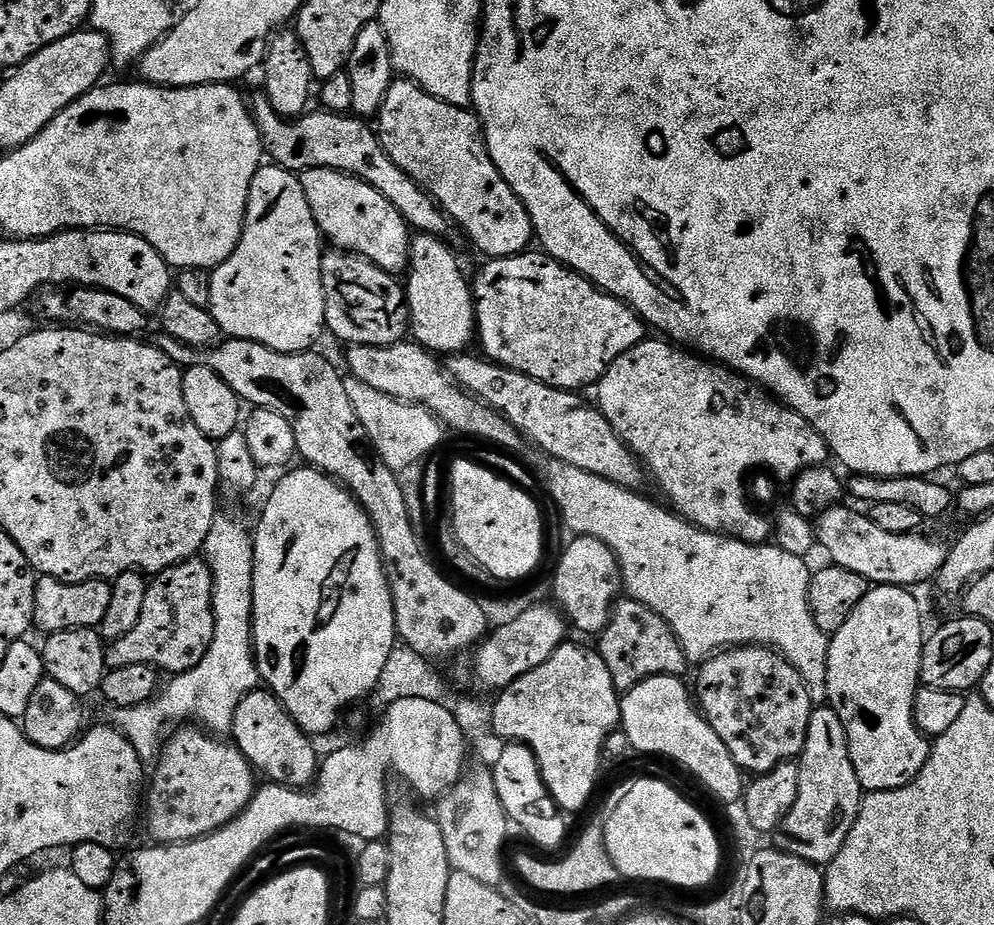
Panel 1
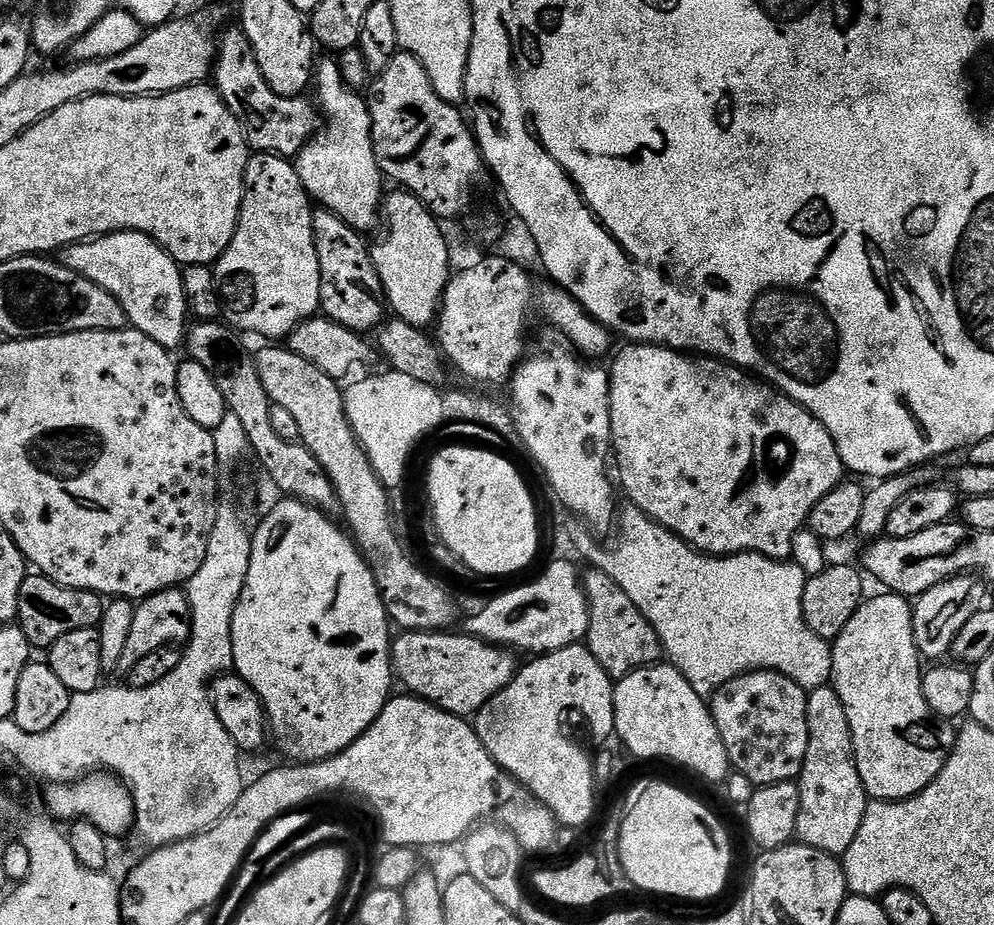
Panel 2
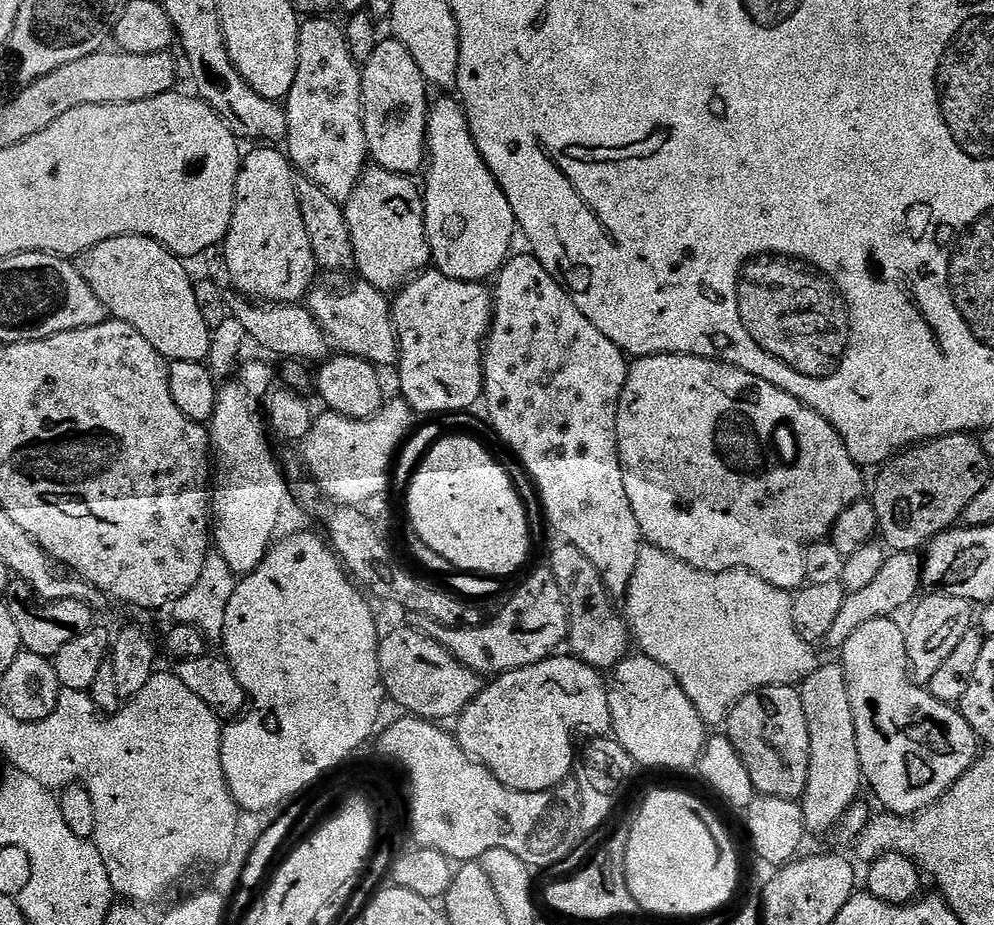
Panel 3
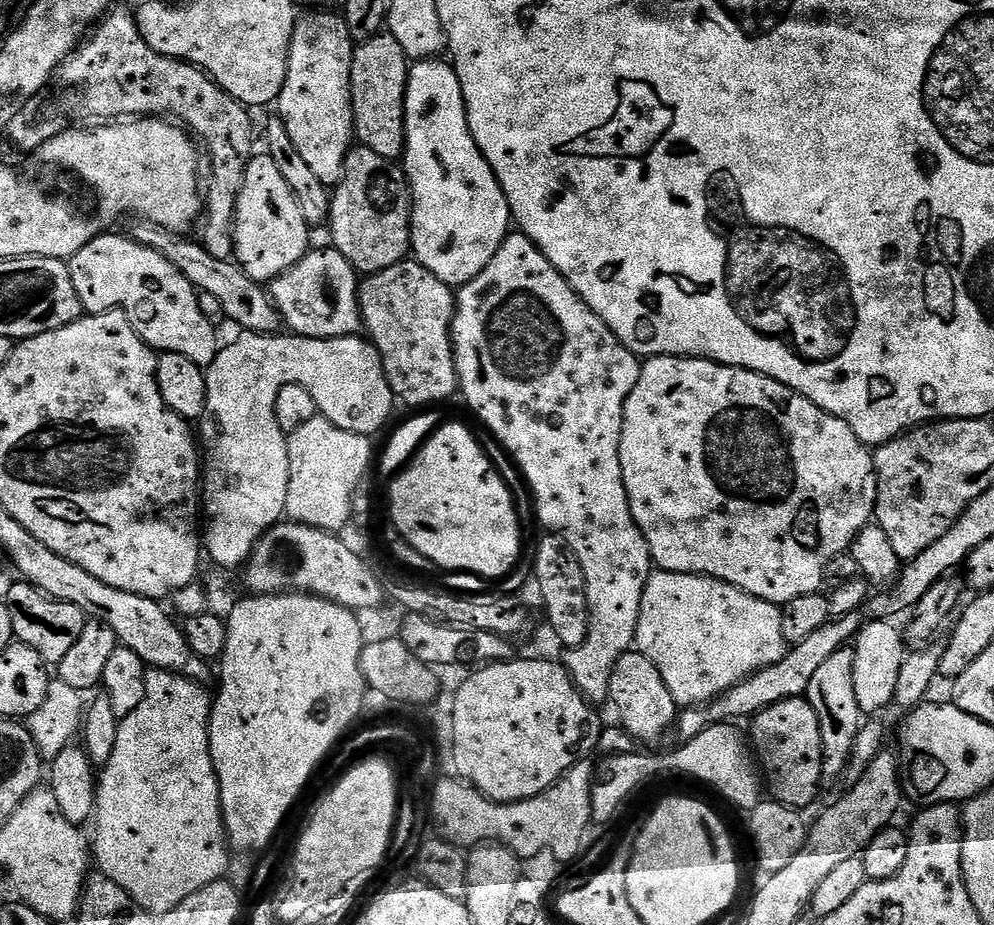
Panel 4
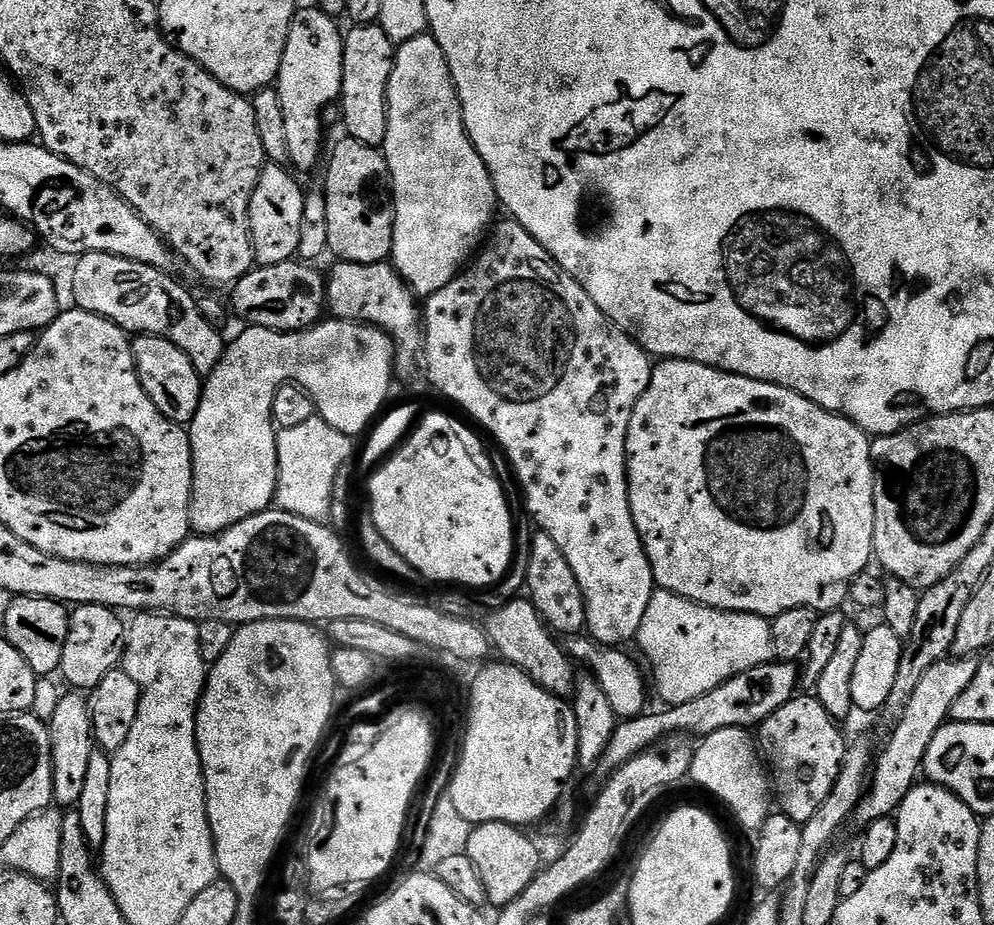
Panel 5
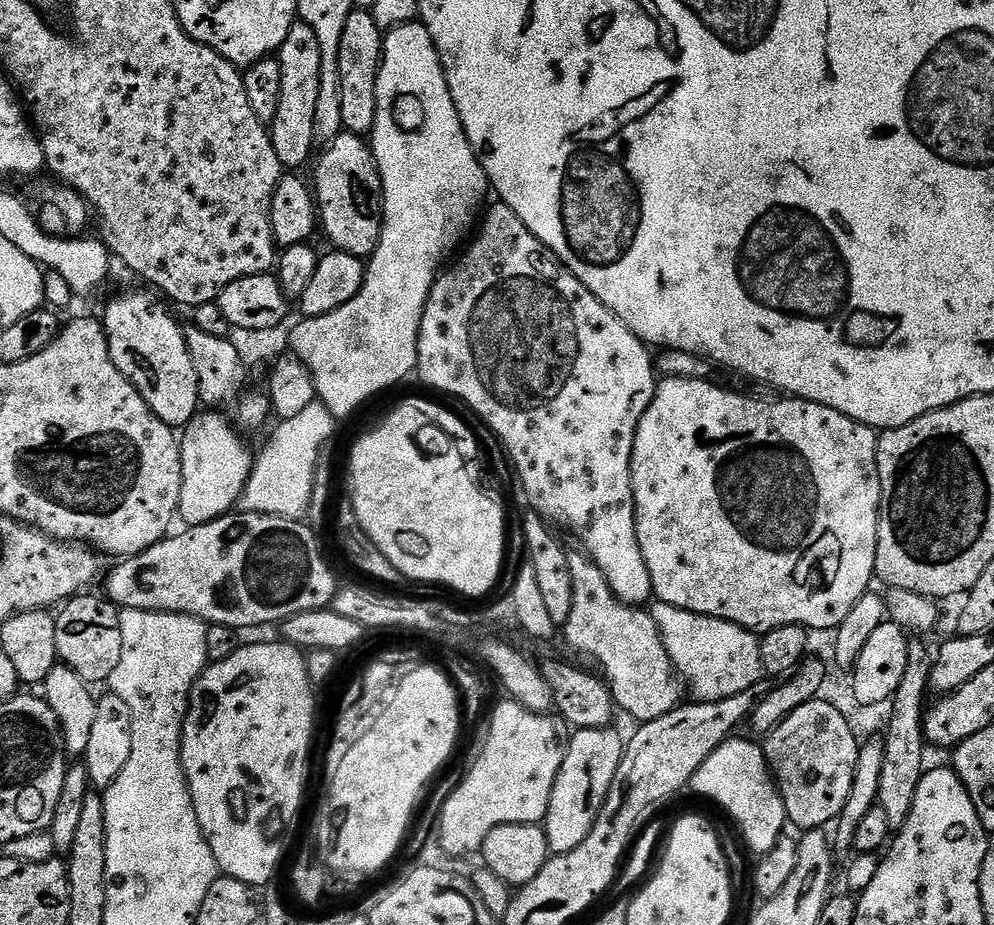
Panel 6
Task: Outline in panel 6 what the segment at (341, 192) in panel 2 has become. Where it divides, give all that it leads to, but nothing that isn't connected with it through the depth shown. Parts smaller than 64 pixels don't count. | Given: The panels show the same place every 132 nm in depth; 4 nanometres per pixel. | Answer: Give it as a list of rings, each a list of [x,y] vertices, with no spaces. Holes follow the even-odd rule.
[[[299,22],[290,26],[290,34],[286,34],[286,42],[280,47],[278,59],[282,66],[282,98],[278,102],[278,114],[270,126],[270,135],[274,154],[278,154],[278,162],[288,170],[300,170],[308,159],[313,159],[314,151],[314,106],[318,103],[318,78],[322,66],[322,54],[318,54],[318,38],[314,38],[314,30]]]

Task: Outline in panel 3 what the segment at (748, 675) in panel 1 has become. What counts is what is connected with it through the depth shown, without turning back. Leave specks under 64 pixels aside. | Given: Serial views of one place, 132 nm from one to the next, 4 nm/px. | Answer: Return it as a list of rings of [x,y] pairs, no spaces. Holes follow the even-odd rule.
[[[771,684],[765,688],[754,690],[750,694],[746,694],[738,703],[732,707],[732,711],[728,713],[726,721],[726,729],[728,728],[728,736],[726,736],[727,743],[731,744],[734,751],[736,751],[736,760],[739,763],[744,763],[744,768],[748,771],[746,777],[747,783],[753,784],[757,793],[762,796],[769,796],[770,798],[786,798],[787,800],[799,801],[806,790],[806,782],[810,774],[810,730],[806,726],[806,710],[802,710],[802,698],[799,691],[790,684]]]

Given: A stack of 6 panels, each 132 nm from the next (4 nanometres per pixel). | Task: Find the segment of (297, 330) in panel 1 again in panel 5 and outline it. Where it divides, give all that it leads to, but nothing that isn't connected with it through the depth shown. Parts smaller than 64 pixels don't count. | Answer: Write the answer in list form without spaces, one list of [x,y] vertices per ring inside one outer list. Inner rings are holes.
[[[268,162],[258,178],[258,186],[254,186],[254,194],[250,198],[250,234],[257,265],[286,262],[296,256],[305,223],[305,189],[302,184],[300,188],[295,178],[285,165]]]

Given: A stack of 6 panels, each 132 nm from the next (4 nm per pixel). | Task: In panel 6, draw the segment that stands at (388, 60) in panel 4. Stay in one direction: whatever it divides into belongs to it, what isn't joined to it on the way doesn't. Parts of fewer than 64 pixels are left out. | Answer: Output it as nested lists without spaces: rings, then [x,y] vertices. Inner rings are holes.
[[[354,10],[346,18],[346,30],[342,33],[342,48],[338,58],[340,97],[342,98],[342,122],[344,131],[353,136],[367,137],[376,117],[376,75],[380,69],[380,55],[384,52],[384,36],[371,11]]]

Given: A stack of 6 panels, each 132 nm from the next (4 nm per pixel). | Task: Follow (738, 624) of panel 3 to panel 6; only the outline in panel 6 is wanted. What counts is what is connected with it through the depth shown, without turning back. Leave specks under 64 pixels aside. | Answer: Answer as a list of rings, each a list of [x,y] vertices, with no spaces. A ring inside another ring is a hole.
[[[653,603],[650,608],[654,622],[660,631],[668,657],[676,668],[693,701],[718,702],[753,688],[765,679],[760,653],[760,636],[734,622],[719,620],[713,616],[694,614],[678,606]]]

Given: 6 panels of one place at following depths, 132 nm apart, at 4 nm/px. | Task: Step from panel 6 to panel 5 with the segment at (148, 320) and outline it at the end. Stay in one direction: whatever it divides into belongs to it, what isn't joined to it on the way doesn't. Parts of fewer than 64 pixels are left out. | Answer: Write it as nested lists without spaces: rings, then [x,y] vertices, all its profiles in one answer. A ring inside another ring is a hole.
[[[143,334],[137,335],[132,340],[132,353],[136,363],[136,373],[150,402],[154,402],[154,406],[158,406],[158,410],[176,424],[185,426],[191,424],[198,410],[202,378],[194,370],[190,358],[186,358],[186,354],[178,350],[178,346],[174,346],[161,336]]]

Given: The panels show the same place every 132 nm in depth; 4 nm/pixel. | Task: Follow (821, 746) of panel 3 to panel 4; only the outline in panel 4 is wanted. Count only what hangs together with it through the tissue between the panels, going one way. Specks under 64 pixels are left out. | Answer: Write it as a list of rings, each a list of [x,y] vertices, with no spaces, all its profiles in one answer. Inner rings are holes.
[[[851,647],[839,648],[810,678],[806,699],[818,714],[818,726],[822,730],[822,754],[825,777],[843,777],[844,767],[852,756],[854,738],[862,727],[862,713],[854,694],[854,651]],[[861,719],[861,720],[860,720]]]

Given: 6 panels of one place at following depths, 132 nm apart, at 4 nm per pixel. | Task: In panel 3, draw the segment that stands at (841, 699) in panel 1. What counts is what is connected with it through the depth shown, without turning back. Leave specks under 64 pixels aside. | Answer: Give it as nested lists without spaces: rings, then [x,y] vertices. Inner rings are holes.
[[[889,618],[858,626],[858,630],[854,630],[854,634],[850,634],[850,638],[844,643],[842,667],[850,694],[850,710],[854,714],[863,783],[872,787],[872,792],[884,806],[885,813],[912,818],[942,799],[952,789],[954,782],[958,782],[958,778],[962,778],[962,774],[970,770],[978,755],[978,737],[964,715],[956,710],[952,716],[952,740],[924,740],[935,734],[936,711],[941,711],[942,706],[928,693],[927,687],[912,681],[912,676],[908,673],[904,628],[896,625],[896,622]]]

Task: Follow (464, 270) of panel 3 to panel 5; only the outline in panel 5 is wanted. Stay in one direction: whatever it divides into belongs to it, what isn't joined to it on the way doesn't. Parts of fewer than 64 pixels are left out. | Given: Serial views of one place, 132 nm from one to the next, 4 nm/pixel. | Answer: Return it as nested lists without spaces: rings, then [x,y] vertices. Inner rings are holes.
[[[425,34],[418,38],[410,38],[410,42],[399,45],[396,48],[394,66],[388,79],[388,121],[386,122],[386,138],[382,145],[382,151],[388,163],[388,174],[392,190],[394,242],[392,243],[390,263],[399,272],[401,279],[407,282],[408,287],[411,288],[417,298],[427,298],[438,290],[442,290],[442,286],[446,286],[455,276],[459,276],[464,271],[469,261],[477,255],[486,233],[493,227],[494,219],[492,220],[492,215],[495,214],[496,208],[498,212],[494,182],[486,170],[486,162],[482,162],[478,150],[474,150],[474,142],[470,142],[468,137],[468,131],[464,125],[464,111],[452,81],[450,66],[446,62],[446,54],[442,54],[442,46],[438,46],[438,42],[430,34]]]

